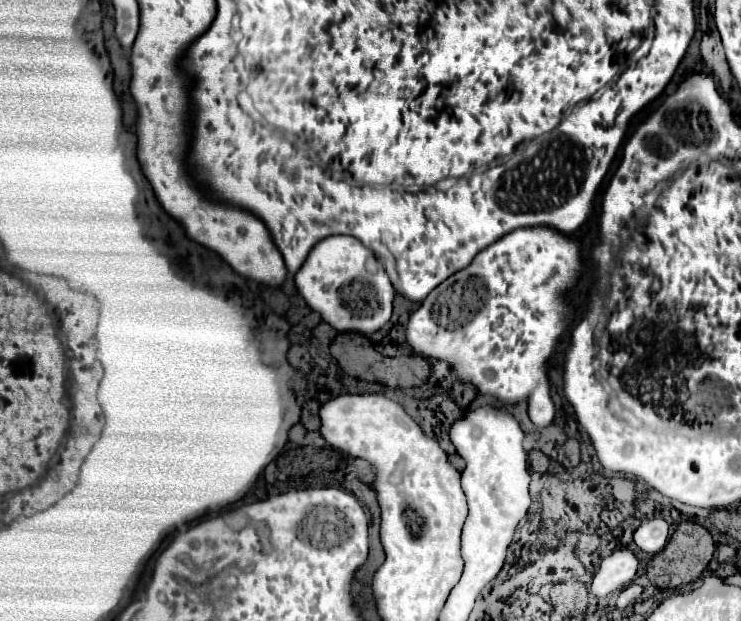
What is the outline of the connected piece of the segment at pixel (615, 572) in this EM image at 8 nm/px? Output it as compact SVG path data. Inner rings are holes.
M618 549L602 559L590 591L598 599L606 597L608 593L620 591L634 581L636 571L638 571L638 557L630 549Z

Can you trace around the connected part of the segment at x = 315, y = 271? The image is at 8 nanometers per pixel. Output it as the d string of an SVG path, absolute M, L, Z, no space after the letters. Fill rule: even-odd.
M350 235L322 239L296 273L294 281L306 303L338 331L358 331L364 335L380 329L392 315L392 285L378 285L378 277L388 277L382 263ZM358 283L358 285L356 285Z

